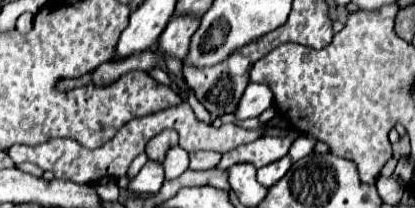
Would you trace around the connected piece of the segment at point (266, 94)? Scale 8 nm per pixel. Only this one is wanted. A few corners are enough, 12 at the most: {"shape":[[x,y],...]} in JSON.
{"shape":[[249,84],[235,116],[257,118],[273,106],[267,84]]}

